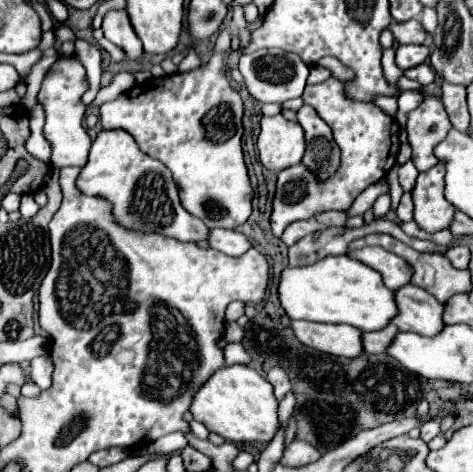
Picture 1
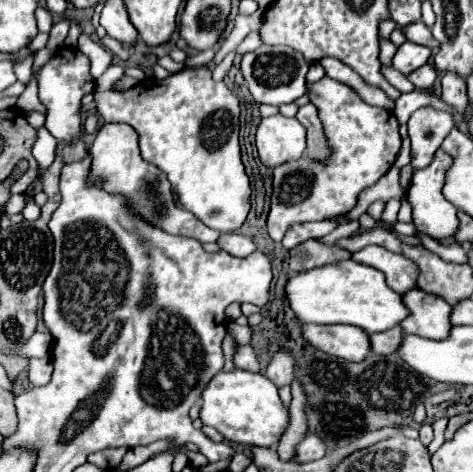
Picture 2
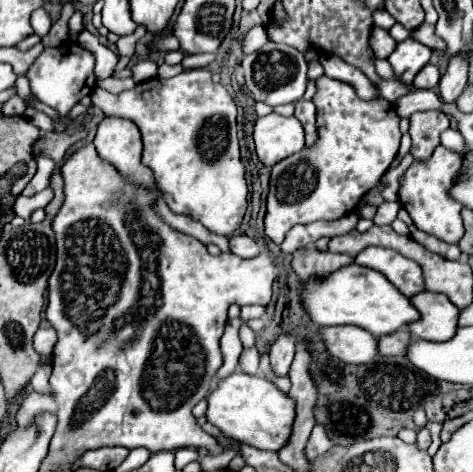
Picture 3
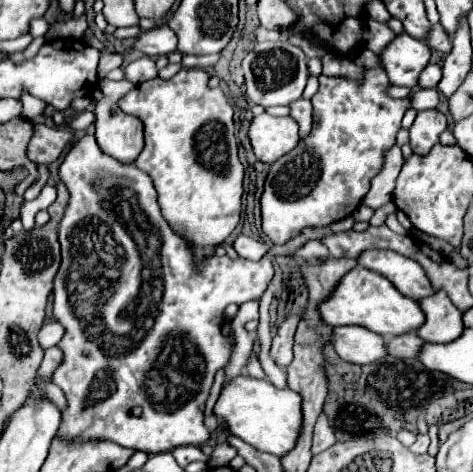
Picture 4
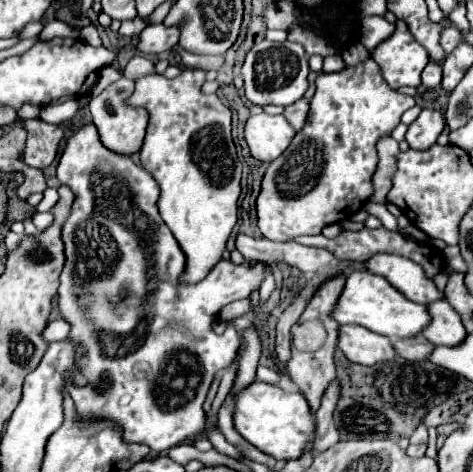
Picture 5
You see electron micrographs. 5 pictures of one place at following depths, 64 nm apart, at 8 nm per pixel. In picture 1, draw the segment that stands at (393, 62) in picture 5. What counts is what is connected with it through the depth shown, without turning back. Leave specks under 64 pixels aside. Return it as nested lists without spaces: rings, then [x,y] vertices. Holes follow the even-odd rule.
[[[406,44],[406,46],[398,46],[398,50],[396,50],[396,64],[402,70],[408,70],[412,66],[418,66],[418,64],[426,62],[428,56],[430,56],[430,48],[428,46]]]

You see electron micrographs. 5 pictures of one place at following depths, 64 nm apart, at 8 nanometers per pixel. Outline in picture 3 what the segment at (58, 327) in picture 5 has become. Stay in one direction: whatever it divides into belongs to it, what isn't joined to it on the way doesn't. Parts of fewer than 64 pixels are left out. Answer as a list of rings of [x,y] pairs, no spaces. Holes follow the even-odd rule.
[[[40,328],[34,336],[34,348],[42,358],[48,358],[52,354],[52,348],[56,344],[56,332],[52,328]]]

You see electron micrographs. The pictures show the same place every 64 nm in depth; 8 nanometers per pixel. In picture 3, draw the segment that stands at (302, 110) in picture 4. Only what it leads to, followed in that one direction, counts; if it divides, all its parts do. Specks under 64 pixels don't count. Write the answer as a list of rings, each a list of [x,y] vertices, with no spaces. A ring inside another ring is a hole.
[[[298,100],[296,102],[296,112],[294,116],[302,122],[304,132],[306,132],[306,146],[316,144],[318,140],[318,132],[316,132],[316,106],[312,102],[306,100]]]

